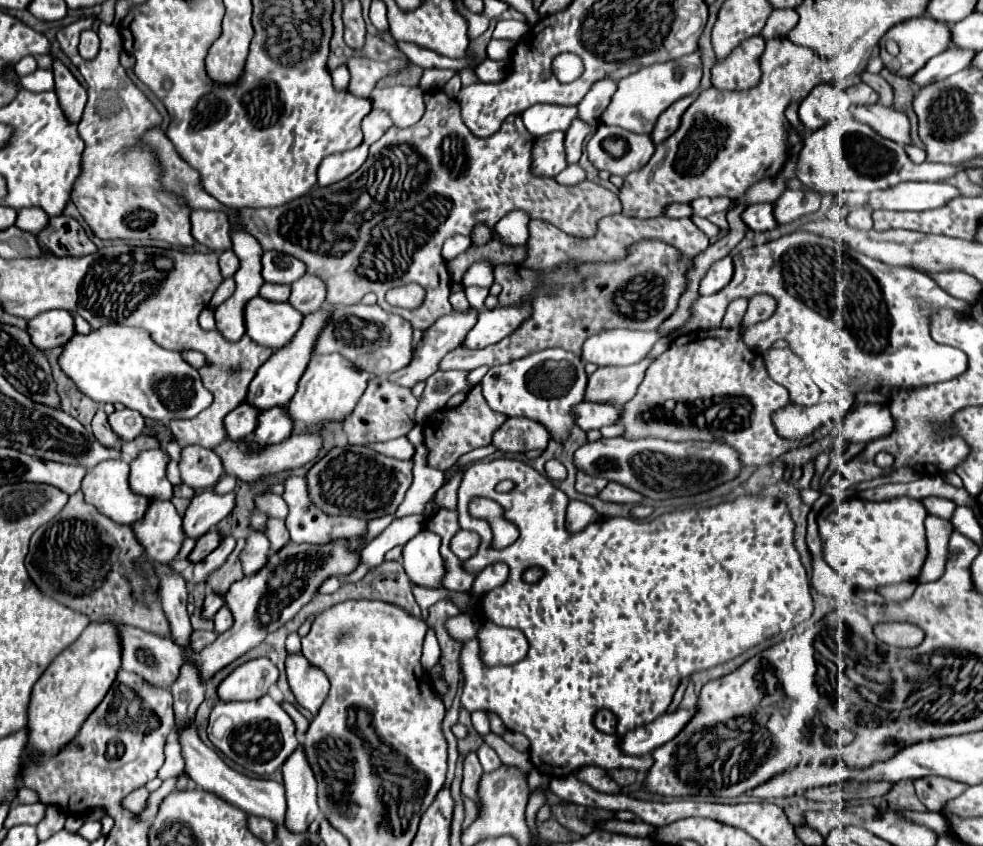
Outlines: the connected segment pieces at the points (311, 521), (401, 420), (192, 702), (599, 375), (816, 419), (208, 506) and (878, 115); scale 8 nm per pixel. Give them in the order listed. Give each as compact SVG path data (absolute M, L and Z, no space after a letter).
M296 475L286 477L282 497L284 497L284 501L286 501L288 509L290 509L290 513L286 517L286 529L290 531L290 539L294 543L328 543L332 539L346 537L346 539L350 539L352 549L362 549L358 541L366 531L366 521L364 519L354 519L354 517L332 517L332 515L326 515L320 509L316 509L312 505L312 501L308 499L306 479L304 477L296 477Z
M370 377L368 389L364 391L360 403L350 413L344 423L344 431L352 445L370 445L376 441L390 441L406 435L414 427L414 411L418 407L418 399L414 397L410 387L396 387L388 377Z
M184 663L178 679L172 685L176 725L190 723L198 705L204 701L204 683L198 679L198 667L194 663Z
M650 359L626 367L598 367L588 377L586 401L592 403L626 403L634 397L638 385L642 383L644 371Z
M790 403L784 409L774 411L772 423L776 431L782 435L782 439L790 441L800 441L810 437L814 431L818 431L822 425L826 425L828 417L820 405L796 405Z
M206 491L194 495L182 517L184 535L190 539L202 537L212 527L216 527L232 511L232 507L234 507L234 493L216 495L214 491Z
M880 103L852 107L852 113L858 121L870 125L874 131L878 131L886 139L890 139L894 143L900 143L900 145L912 143L910 121L904 113L898 113L896 109L884 107Z

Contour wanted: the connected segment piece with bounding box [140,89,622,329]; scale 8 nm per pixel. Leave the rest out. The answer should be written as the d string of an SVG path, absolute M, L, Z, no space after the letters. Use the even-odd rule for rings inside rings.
M442 89L426 91L426 113L424 117L406 129L390 127L382 139L370 145L370 155L366 163L352 173L350 177L328 185L328 187L312 187L312 191L300 199L294 199L282 207L268 207L268 209L228 209L222 203L216 203L202 187L198 179L198 171L194 171L186 161L180 159L170 139L164 135L162 127L152 127L140 137L140 145L152 149L158 167L160 167L160 183L170 189L174 195L182 197L190 209L204 209L204 211L226 211L230 219L230 231L246 231L252 235L264 251L282 251L306 265L310 275L318 275L326 285L326 301L334 305L354 305L366 293L374 291L378 295L378 305L386 311L398 313L406 317L412 327L426 329L434 323L434 319L448 315L452 311L448 295L451 293L451 278L447 270L447 262L441 255L444 241L454 235L470 237L472 227L476 223L496 225L498 219L508 211L506 205L514 205L514 209L524 209L530 213L532 219L542 219L568 235L574 237L594 237L598 231L598 221L606 215L620 213L622 207L618 203L618 195L608 191L602 185L592 181L584 181L572 187L558 185L552 177L534 177L530 173L530 149L532 149L532 135L526 131L520 115L510 115L500 131L494 135L480 139L472 135L472 131L462 123L460 107L454 97L448 97ZM404 283L418 283L424 287L426 297L418 309L392 309L386 303L384 293L390 287L404 285Z

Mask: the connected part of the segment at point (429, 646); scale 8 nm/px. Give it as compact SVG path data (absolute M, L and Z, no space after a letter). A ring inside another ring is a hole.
M429 627L424 639L421 656L421 663L424 669L429 672L439 662L440 656L441 650L435 631L433 628Z

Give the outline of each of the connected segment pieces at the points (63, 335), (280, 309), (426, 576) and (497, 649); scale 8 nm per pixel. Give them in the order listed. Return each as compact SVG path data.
M52 309L30 319L26 331L34 347L44 351L44 349L64 345L74 335L74 321L70 311Z
M252 297L244 307L246 335L254 343L270 349L280 349L290 343L300 329L302 315L290 303L274 303L262 297Z
M426 527L404 545L402 563L412 583L422 587L440 587L444 565L438 549L440 549L438 535L426 531Z
M482 623L478 629L482 659L486 665L502 665L502 661L522 661L528 651L528 641L518 629L494 627Z

